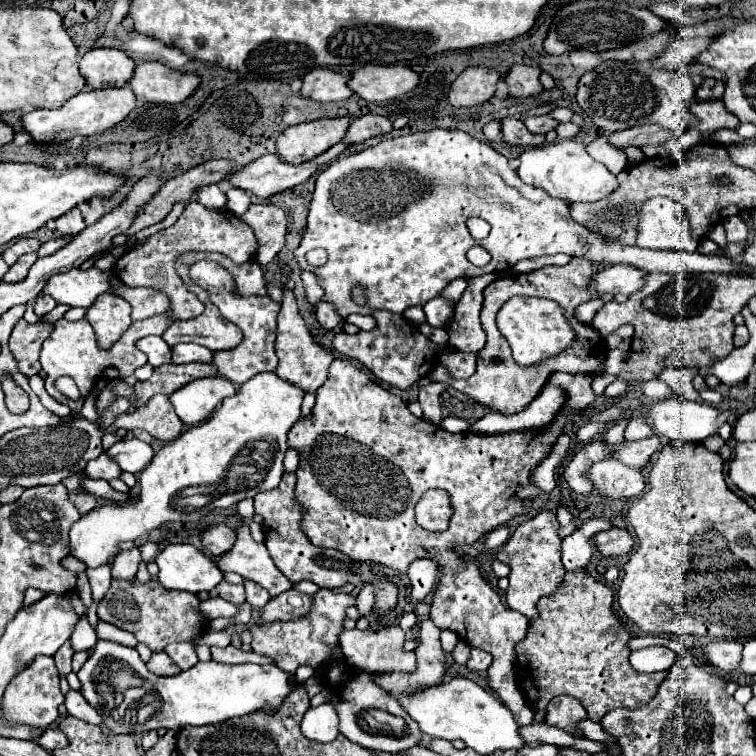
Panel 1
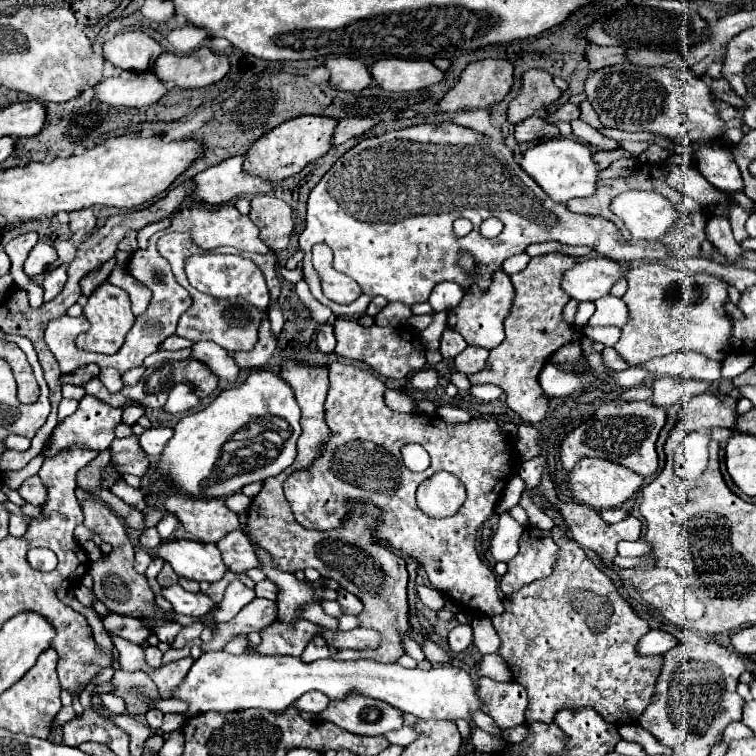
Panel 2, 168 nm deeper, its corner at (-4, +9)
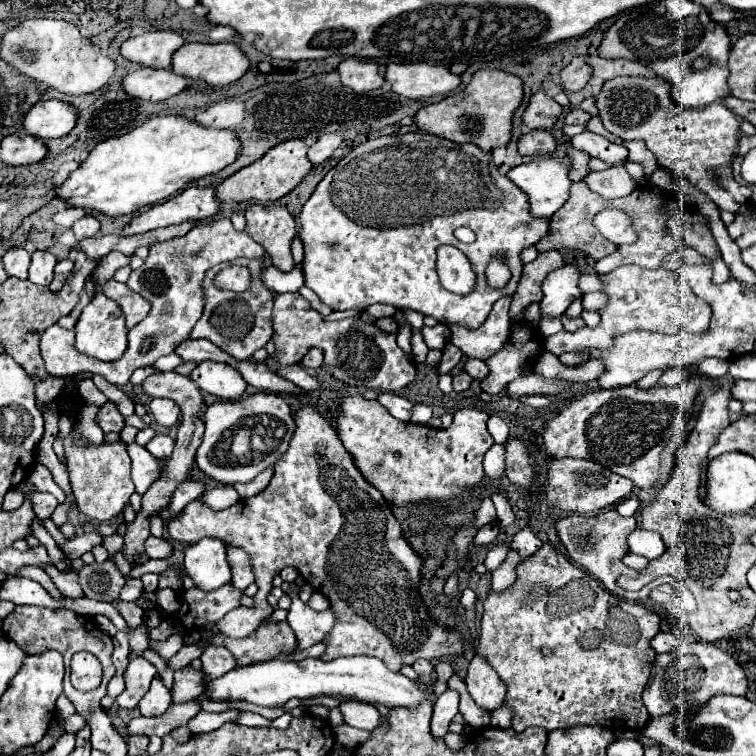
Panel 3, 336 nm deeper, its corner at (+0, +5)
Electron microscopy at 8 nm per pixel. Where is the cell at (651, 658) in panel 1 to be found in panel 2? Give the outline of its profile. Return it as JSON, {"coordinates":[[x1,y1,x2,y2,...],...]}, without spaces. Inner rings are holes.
{"coordinates":[[651,629,637,645,637,649,643,653,643,655,663,655,667,653,671,647,677,645,677,639,667,633,667,631,661,631,661,629]]}

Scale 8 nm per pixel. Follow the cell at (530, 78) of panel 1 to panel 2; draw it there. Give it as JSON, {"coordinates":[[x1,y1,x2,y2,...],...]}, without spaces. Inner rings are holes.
{"coordinates":[[531,69,523,73,521,95,509,103,509,121,521,123,527,117,535,115,539,109,547,109,561,97,561,91,555,87,553,77,547,71]]}

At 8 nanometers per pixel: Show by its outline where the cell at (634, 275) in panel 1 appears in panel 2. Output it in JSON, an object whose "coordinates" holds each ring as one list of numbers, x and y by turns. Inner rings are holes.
{"coordinates":[[591,257,577,261,563,273,561,287,575,301,595,301,609,293,611,285,625,277,627,269,621,269,617,261,605,257]]}

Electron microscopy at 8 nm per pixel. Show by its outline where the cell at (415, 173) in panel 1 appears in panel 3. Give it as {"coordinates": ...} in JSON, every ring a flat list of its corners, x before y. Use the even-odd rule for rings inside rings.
{"coordinates":[[421,131,387,135,359,143,315,187,299,215,299,221,299,239,305,249,305,285,313,289,321,303,333,311,363,311,373,303,385,303,399,311,413,309,435,317,439,323,459,323,471,329,479,327,487,319,493,303,499,297,515,293,523,269,519,253,535,245,551,231,549,219,543,221,543,217,531,217,531,211,527,209,527,195,523,195,513,181,507,181,507,175,499,173,489,151,481,151,471,143,459,145,455,141],[457,227,473,229,477,241,469,245,457,241,453,235],[439,245,455,245,469,257,477,273,477,287,473,293,463,297,447,291,441,285,435,271,435,251],[495,257,501,257,511,269,511,279,503,289,495,289,487,283,485,269]]}

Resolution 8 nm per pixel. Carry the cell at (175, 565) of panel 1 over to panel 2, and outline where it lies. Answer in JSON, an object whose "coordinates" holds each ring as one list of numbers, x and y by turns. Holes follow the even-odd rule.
{"coordinates":[[187,539,171,541,159,547,159,557,163,557,177,575,199,583,219,581,227,571,215,543,197,543]]}

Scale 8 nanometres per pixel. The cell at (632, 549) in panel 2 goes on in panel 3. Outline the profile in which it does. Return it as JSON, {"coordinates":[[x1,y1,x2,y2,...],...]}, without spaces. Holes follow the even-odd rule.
{"coordinates":[[635,529,631,535,629,535,629,549,631,553,637,553,637,555,643,555,647,559,657,559,663,551,665,551,665,545,661,541,661,535,655,533,655,531,647,531,647,529]]}

